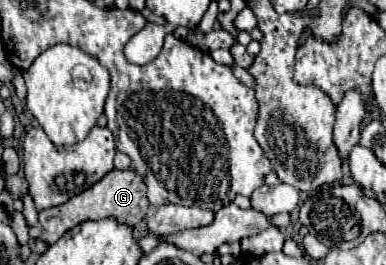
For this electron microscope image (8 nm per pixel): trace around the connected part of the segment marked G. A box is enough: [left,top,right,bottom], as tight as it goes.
[39,170,149,246]

